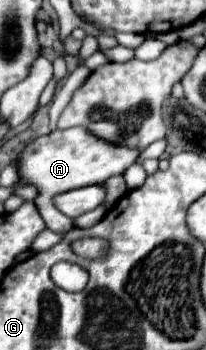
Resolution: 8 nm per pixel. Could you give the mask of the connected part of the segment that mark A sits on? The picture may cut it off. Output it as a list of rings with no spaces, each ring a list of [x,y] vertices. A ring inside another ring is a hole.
[[[70,127],[70,129],[56,129],[48,135],[42,135],[30,145],[26,145],[20,155],[16,157],[16,167],[20,179],[26,181],[26,185],[36,187],[38,195],[34,199],[34,205],[38,207],[42,219],[46,221],[46,227],[58,233],[66,233],[74,223],[70,217],[60,213],[54,205],[54,197],[60,193],[66,193],[70,189],[86,187],[86,185],[98,185],[98,181],[106,181],[114,175],[122,175],[136,159],[136,149],[122,149],[118,145],[106,145],[106,141],[96,141],[96,137],[90,137],[90,133],[82,127]]]

